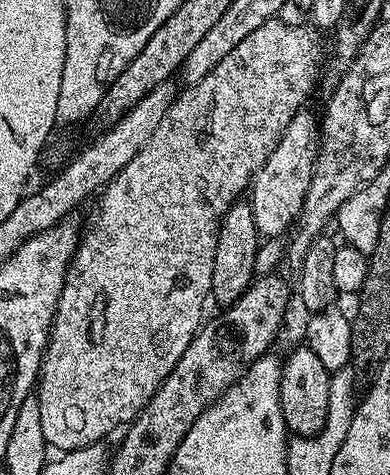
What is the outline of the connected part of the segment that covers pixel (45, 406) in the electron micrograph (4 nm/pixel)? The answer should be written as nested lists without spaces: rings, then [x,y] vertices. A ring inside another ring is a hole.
[[[283,19],[261,23],[261,27],[257,27],[253,35],[241,39],[241,43],[237,43],[237,47],[233,47],[233,51],[229,51],[229,55],[225,55],[225,59],[221,59],[221,63],[217,63],[217,67],[213,67],[213,71],[209,71],[209,75],[205,75],[201,83],[187,85],[184,93],[182,90],[176,96],[169,111],[165,111],[165,119],[161,119],[157,131],[149,135],[149,143],[145,143],[145,147],[141,147],[141,151],[137,151],[131,162],[102,190],[98,198],[99,210],[95,213],[95,222],[88,229],[86,226],[79,246],[75,248],[71,266],[67,269],[61,299],[55,308],[55,319],[51,322],[51,336],[47,339],[47,348],[43,351],[43,361],[39,365],[37,398],[41,426],[44,439],[52,450],[84,449],[87,445],[107,439],[103,437],[109,436],[118,425],[123,427],[134,421],[139,412],[146,407],[148,399],[159,390],[160,383],[171,374],[181,355],[185,355],[185,347],[189,347],[205,317],[203,304],[208,304],[211,291],[219,221],[227,214],[229,207],[248,192],[255,172],[262,167],[265,159],[269,159],[269,155],[273,155],[273,147],[277,147],[285,127],[289,127],[289,119],[293,119],[293,115],[297,115],[297,111],[308,104],[307,96],[316,92],[324,61],[325,53],[323,57],[314,35],[309,30],[302,29],[299,25],[286,25]]]

